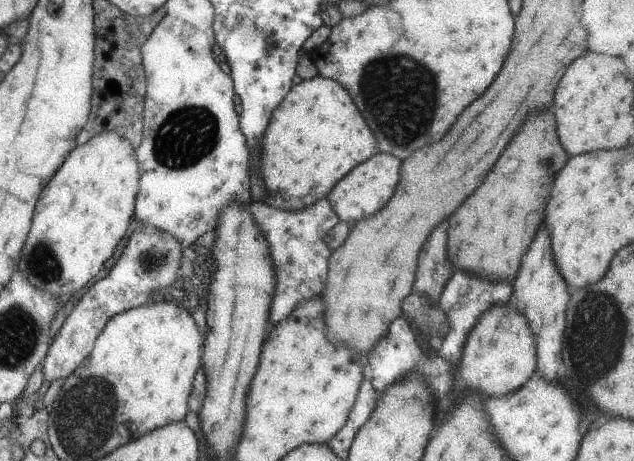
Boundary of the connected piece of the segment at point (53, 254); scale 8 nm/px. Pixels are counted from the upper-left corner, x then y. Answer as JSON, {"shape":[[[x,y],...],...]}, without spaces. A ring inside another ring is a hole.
{"shape":[[[103,131],[67,154],[63,166],[39,196],[31,238],[23,246],[19,271],[37,289],[64,300],[102,268],[133,217],[139,169],[135,149],[115,131]]]}

